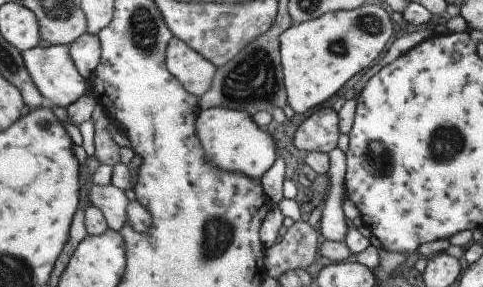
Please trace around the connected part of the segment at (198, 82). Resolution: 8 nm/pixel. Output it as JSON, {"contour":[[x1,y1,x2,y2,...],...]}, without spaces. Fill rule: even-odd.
{"contour":[[178,36,172,38,167,60,172,73,193,94,202,98,215,85,219,67]]}

